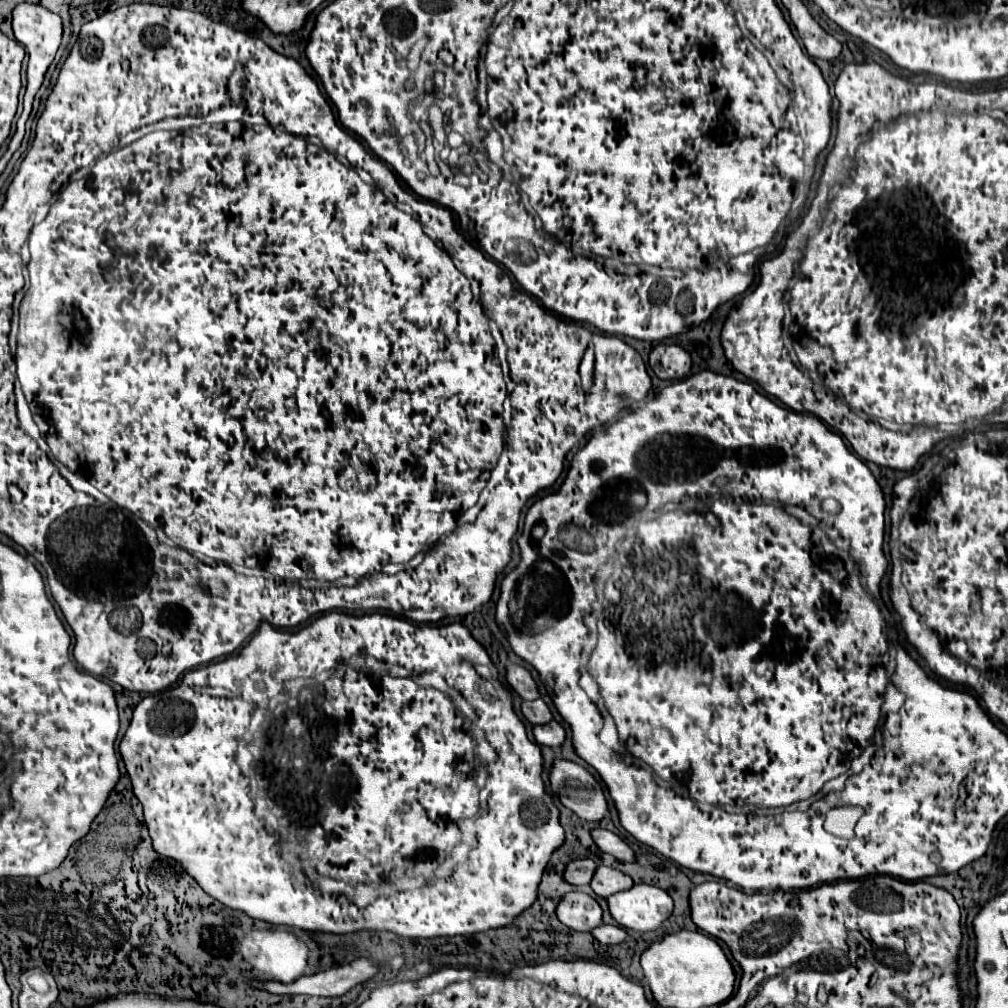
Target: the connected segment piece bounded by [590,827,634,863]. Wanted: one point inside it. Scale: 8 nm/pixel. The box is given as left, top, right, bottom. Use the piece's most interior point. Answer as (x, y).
(605, 841)

